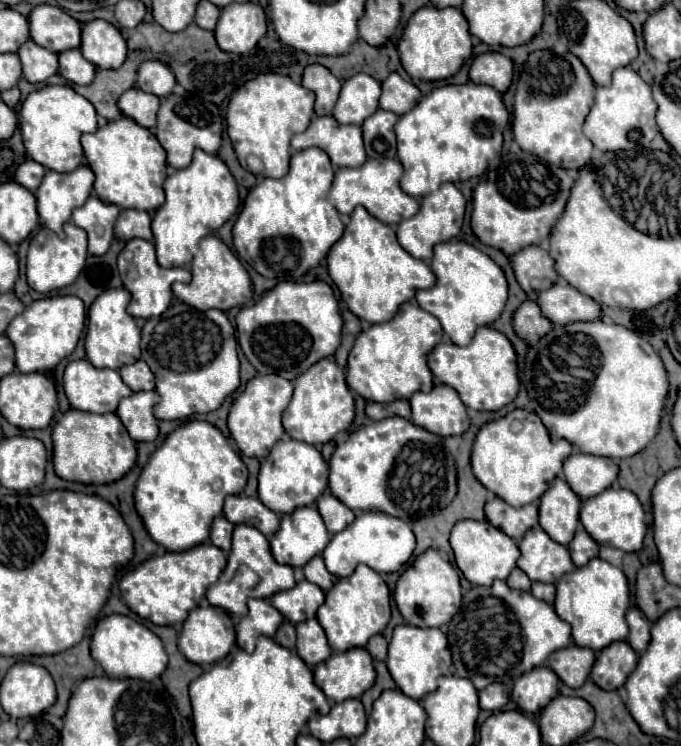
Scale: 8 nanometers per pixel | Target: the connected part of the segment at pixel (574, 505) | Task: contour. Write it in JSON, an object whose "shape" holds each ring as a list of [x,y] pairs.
{"shape":[[[561,477],[553,479],[539,503],[539,523],[557,543],[569,545],[579,525],[579,497]]]}

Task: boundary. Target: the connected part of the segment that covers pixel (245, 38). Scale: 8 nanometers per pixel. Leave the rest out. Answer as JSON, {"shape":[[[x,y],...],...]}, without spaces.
{"shape":[[[233,3],[221,9],[215,27],[217,45],[229,53],[247,53],[267,33],[267,17],[259,3]]]}

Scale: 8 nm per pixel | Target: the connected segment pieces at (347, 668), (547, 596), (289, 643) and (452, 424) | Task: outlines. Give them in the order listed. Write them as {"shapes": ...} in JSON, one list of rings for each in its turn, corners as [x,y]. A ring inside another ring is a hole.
{"shapes":[[[[365,647],[333,653],[327,661],[313,669],[313,675],[315,683],[333,703],[361,697],[377,681],[373,657]]],[[[533,583],[531,593],[533,593],[537,599],[543,599],[543,601],[547,601],[547,603],[553,603],[555,585],[553,585],[553,583]]],[[[283,623],[281,629],[277,629],[277,635],[275,635],[275,641],[287,649],[295,649],[295,627],[291,623]]],[[[435,385],[429,393],[415,393],[411,399],[413,423],[441,437],[461,435],[469,429],[467,407],[449,385]]]]}

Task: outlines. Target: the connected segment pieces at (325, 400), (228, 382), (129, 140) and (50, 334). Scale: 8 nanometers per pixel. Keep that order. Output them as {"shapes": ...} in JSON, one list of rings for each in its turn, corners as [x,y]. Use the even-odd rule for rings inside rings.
{"shapes":[[[[321,359],[295,379],[295,393],[283,413],[283,427],[289,437],[311,445],[331,441],[337,433],[347,431],[355,417],[355,401],[345,381],[345,369],[333,359]]],[[[171,305],[161,317],[153,317],[141,329],[141,359],[149,365],[157,379],[157,393],[161,401],[153,413],[157,419],[187,419],[195,413],[209,413],[219,409],[223,399],[239,387],[239,355],[235,329],[227,315],[219,309],[199,311],[191,305]]],[[[121,117],[99,127],[95,133],[81,137],[81,145],[89,167],[95,173],[95,193],[105,203],[115,203],[121,209],[141,209],[153,213],[165,203],[163,183],[167,177],[165,149],[161,149],[151,129],[137,125],[131,117]]],[[[53,295],[37,299],[19,313],[7,327],[7,337],[15,345],[15,365],[21,373],[51,371],[73,353],[85,327],[85,305],[75,295]]]]}

